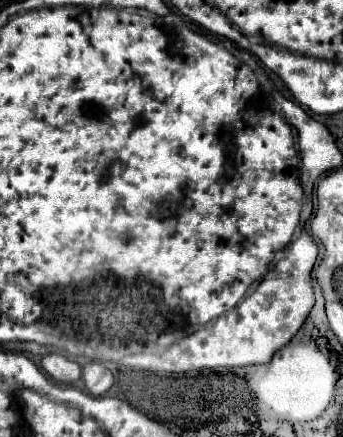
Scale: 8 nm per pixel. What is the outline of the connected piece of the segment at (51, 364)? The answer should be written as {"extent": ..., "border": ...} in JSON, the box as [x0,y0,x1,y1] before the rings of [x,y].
{"extent":[41,354,81,384],"border":[[[47,354],[43,356],[43,362],[41,366],[47,370],[47,374],[51,378],[55,378],[57,382],[65,382],[65,384],[71,384],[75,380],[79,380],[81,376],[81,366],[61,354]]]}

